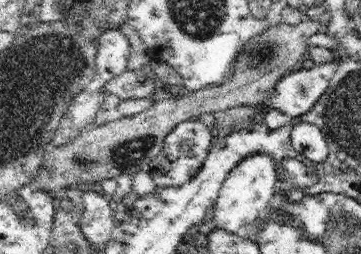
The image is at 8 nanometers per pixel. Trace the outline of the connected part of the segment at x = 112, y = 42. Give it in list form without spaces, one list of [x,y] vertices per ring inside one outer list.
[[[119,27],[106,29],[97,43],[96,73],[108,82],[127,70],[127,59],[132,48]]]

